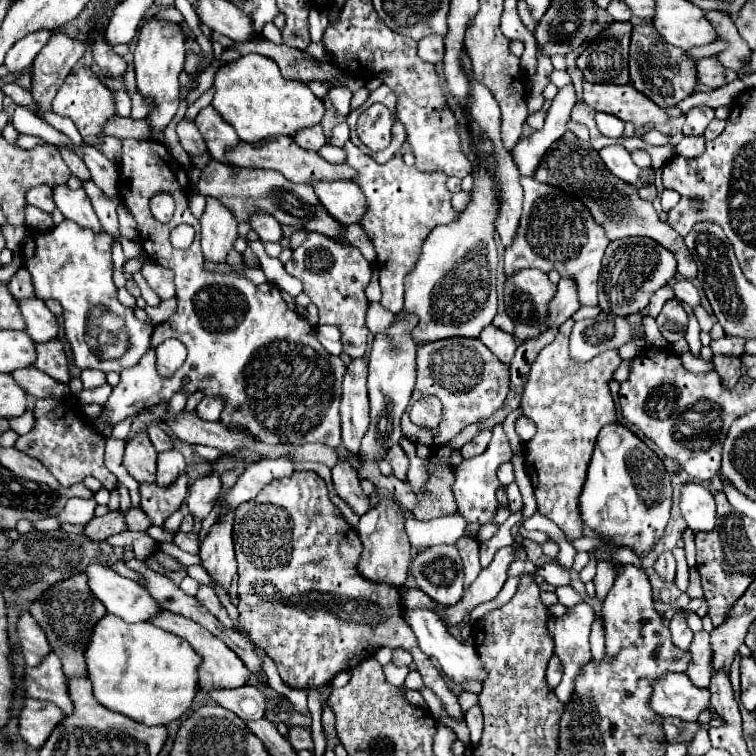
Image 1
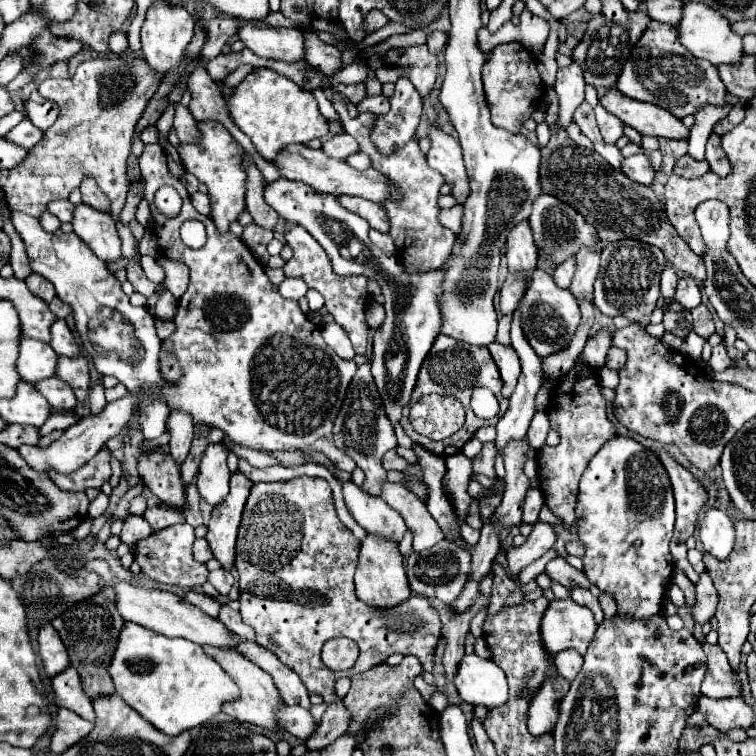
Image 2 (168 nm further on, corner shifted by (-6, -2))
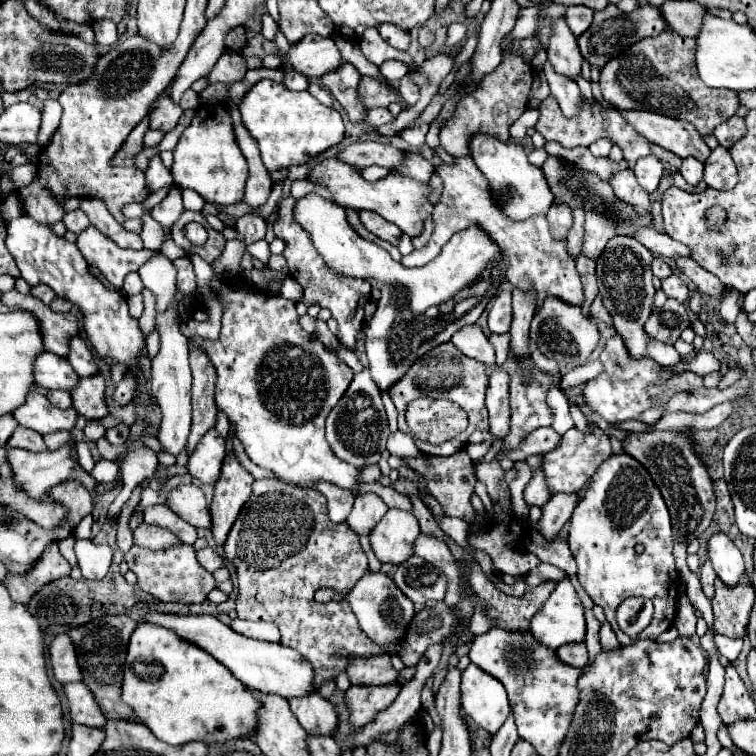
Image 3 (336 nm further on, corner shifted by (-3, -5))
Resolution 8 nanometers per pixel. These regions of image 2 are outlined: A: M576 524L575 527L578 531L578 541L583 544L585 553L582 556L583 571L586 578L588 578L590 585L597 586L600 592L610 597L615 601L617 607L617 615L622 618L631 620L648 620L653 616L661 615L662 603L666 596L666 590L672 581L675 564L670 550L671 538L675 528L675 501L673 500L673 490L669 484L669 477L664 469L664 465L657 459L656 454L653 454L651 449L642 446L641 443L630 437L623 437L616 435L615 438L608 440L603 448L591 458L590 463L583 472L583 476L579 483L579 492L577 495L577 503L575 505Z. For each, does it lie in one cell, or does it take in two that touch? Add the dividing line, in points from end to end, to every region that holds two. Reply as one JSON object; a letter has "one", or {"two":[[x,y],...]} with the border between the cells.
{"A":"one"}

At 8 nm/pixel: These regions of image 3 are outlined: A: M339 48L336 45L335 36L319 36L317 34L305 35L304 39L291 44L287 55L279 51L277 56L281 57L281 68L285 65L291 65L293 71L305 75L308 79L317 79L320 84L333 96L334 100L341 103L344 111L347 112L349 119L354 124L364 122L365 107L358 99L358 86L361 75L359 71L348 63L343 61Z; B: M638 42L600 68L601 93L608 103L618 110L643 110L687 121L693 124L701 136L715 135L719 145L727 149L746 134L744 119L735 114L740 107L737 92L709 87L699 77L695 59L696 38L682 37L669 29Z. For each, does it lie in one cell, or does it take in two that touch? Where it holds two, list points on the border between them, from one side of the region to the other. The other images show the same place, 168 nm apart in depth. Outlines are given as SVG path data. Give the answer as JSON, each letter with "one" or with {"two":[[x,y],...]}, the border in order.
{"A":{"two":[[343,61],[338,67],[317,79]]},"B":{"two":[[735,115],[733,114],[721,122],[712,133]]}}

